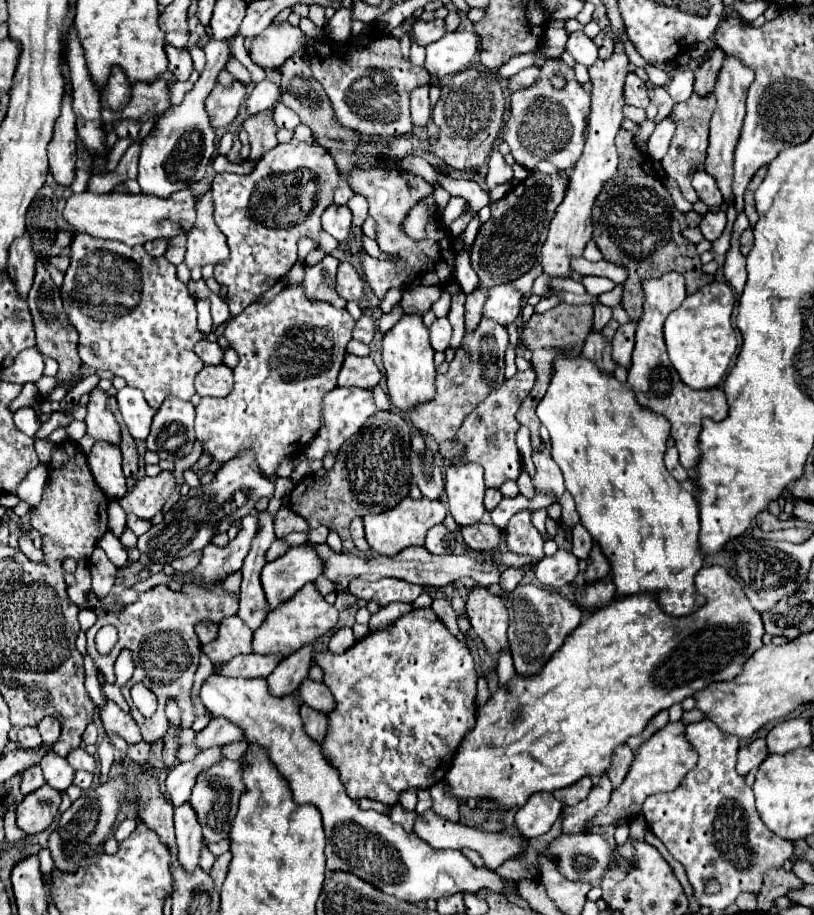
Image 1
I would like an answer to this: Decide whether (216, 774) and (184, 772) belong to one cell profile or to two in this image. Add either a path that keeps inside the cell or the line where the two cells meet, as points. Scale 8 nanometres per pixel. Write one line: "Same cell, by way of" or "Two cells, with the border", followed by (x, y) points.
Two cells, with the border (188, 802), (199, 773), (202, 773), (222, 758)

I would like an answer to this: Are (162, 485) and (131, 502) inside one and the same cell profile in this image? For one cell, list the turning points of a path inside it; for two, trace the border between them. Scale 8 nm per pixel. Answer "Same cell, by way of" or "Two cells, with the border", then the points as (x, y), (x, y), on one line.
Same cell, by way of (144, 489)

